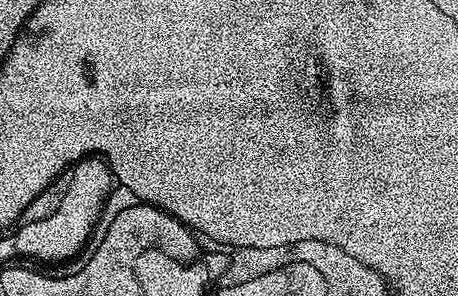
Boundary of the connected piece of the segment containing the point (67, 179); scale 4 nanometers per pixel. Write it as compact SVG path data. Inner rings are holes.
M90 157L74 163L64 176L63 184L65 188L60 188L56 192L61 199L61 207L57 207L57 215L53 219L49 219L49 223L37 223L36 227L29 226L28 229L17 231L21 235L21 243L17 239L17 245L33 255L29 249L35 245L35 237L37 236L37 257L43 259L63 259L65 265L65 255L67 255L67 247L71 247L71 243L75 241L75 247L79 243L83 243L83 249L77 249L77 254L87 253L87 245L91 245L92 238L95 237L95 225L89 227L89 219L91 219L91 207L105 207L109 200L109 194L115 190L113 170L109 164L100 157Z

